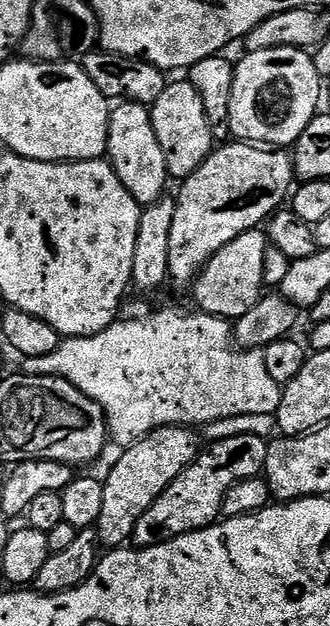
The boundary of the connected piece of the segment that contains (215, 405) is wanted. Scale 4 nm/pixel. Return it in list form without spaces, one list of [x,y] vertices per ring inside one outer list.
[[[163,308],[152,316],[139,316],[136,320],[116,319],[114,324],[101,330],[101,334],[73,336],[59,343],[53,354],[24,359],[22,375],[56,376],[77,386],[81,394],[93,398],[107,419],[110,443],[119,444],[120,449],[132,448],[136,440],[159,428],[206,426],[225,418],[253,414],[274,416],[281,406],[283,388],[270,377],[262,351],[238,347],[233,339],[232,321],[211,316],[208,312],[190,311]]]

